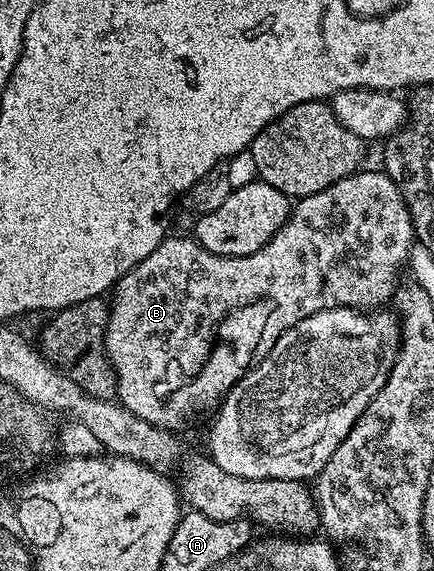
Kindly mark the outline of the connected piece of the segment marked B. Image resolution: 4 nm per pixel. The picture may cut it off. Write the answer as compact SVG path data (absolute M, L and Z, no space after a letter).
M365 171L354 172L353 175L335 182L330 188L319 194L300 197L296 201L287 223L262 248L255 250L255 254L246 256L211 254L211 250L204 248L192 235L173 236L173 234L169 234L166 235L162 244L155 246L155 250L151 250L151 254L147 254L147 258L143 258L143 262L139 262L131 270L127 270L127 274L123 274L123 278L119 278L111 289L109 321L105 331L105 353L109 355L109 361L117 375L116 399L119 403L127 410L131 410L131 414L151 422L157 428L178 430L177 428L183 427L196 414L197 408L201 412L207 411L208 408L216 409L227 393L243 379L245 373L250 372L263 358L267 358L267 354L273 349L275 342L279 342L279 338L284 332L291 330L291 326L303 322L303 318L311 318L311 314L326 312L328 308L377 310L388 305L397 290L399 283L397 275L400 274L401 268L403 272L406 267L409 252L412 251L415 243L413 218L399 186L395 186L395 182L386 176L384 171Z

